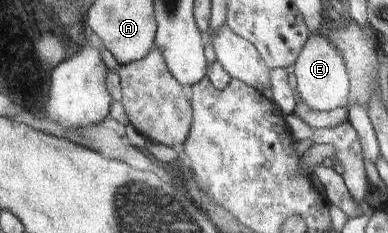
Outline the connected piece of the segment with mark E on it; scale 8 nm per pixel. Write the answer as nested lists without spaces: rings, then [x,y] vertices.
[[[325,34],[312,35],[294,66],[294,74],[298,82],[297,94],[303,103],[314,111],[328,112],[338,107],[345,108],[349,103],[351,92],[350,72],[345,63],[341,53],[327,41]]]

